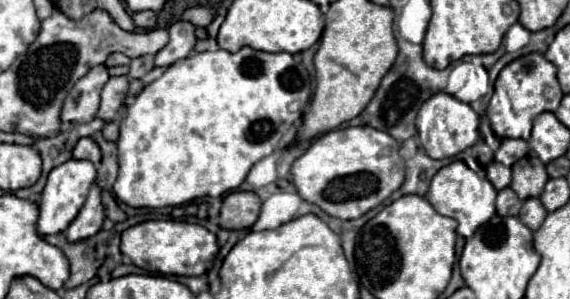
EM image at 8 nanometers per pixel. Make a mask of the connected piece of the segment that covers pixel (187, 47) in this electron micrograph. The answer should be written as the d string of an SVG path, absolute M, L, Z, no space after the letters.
M178 21L174 23L168 33L170 33L170 41L166 43L166 47L162 47L156 53L156 67L168 67L180 59L186 59L188 53L194 49L196 43L196 35L194 35L194 25L188 21Z

